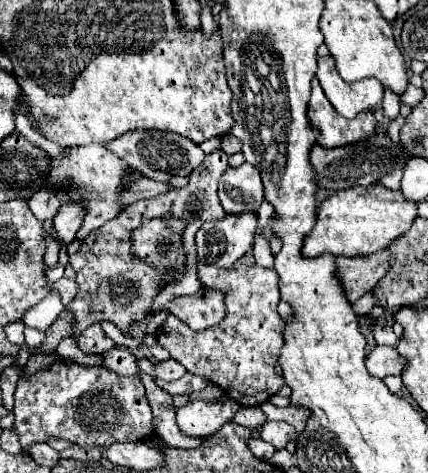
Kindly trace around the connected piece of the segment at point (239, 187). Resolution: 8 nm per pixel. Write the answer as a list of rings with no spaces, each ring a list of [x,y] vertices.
[[[243,163],[241,167],[233,169],[229,167],[221,179],[219,179],[219,199],[221,205],[227,213],[241,213],[241,211],[257,211],[261,201],[263,201],[263,183],[261,183],[261,175],[253,165]]]

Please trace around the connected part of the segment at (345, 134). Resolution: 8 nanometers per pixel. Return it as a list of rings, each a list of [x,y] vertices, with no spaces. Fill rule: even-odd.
[[[317,79],[311,81],[307,119],[309,125],[319,133],[317,143],[325,149],[363,141],[363,137],[371,137],[371,133],[375,133],[375,125],[377,125],[371,111],[359,113],[359,117],[355,119],[345,119],[339,113],[335,113]]]

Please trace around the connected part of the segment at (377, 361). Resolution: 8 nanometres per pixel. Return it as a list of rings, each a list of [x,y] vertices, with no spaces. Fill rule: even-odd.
[[[373,347],[365,359],[365,367],[371,375],[383,379],[387,375],[401,375],[403,371],[403,357],[393,347]]]

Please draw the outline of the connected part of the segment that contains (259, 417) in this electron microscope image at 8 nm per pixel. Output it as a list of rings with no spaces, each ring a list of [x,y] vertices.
[[[241,407],[241,411],[235,413],[233,423],[241,425],[241,427],[247,427],[247,429],[257,429],[265,423],[265,419],[267,417],[259,407]]]

